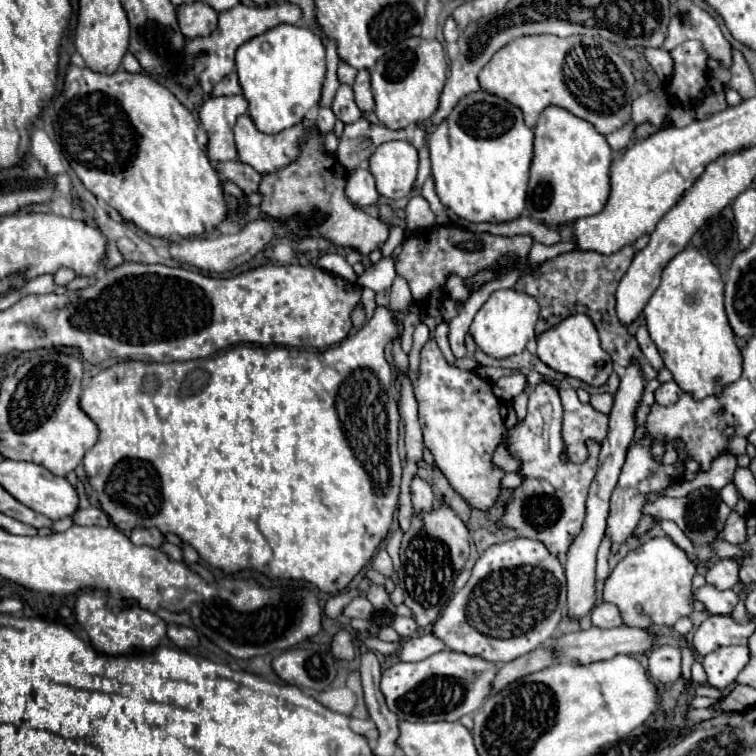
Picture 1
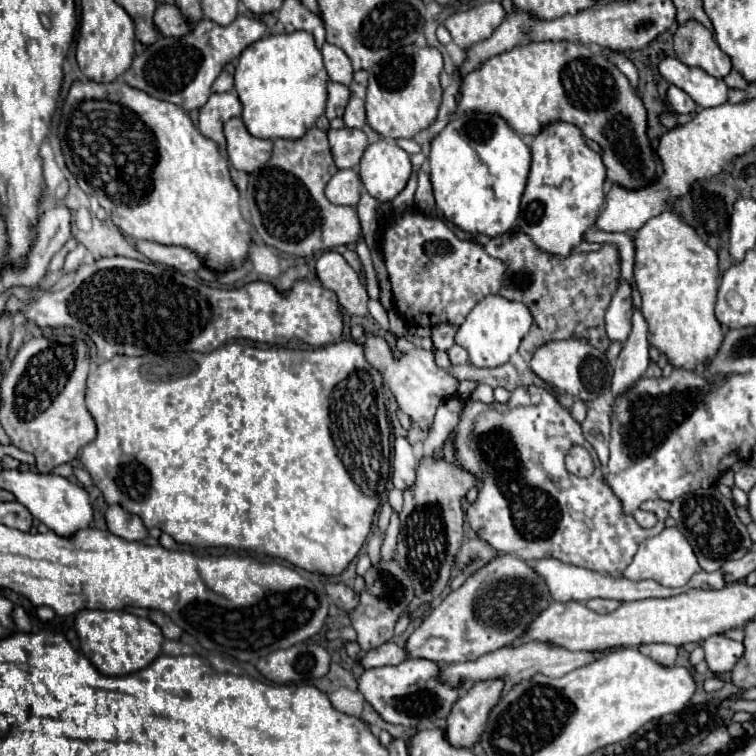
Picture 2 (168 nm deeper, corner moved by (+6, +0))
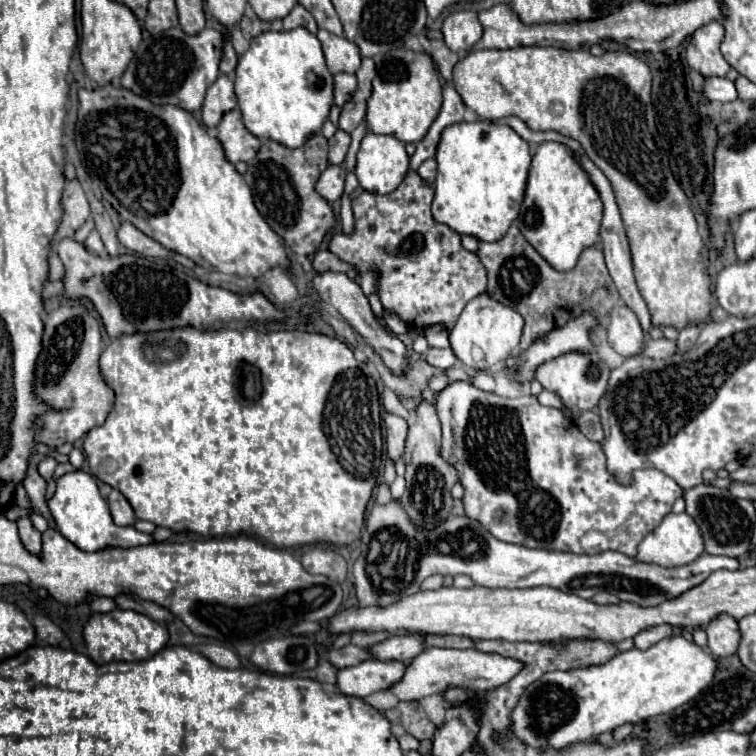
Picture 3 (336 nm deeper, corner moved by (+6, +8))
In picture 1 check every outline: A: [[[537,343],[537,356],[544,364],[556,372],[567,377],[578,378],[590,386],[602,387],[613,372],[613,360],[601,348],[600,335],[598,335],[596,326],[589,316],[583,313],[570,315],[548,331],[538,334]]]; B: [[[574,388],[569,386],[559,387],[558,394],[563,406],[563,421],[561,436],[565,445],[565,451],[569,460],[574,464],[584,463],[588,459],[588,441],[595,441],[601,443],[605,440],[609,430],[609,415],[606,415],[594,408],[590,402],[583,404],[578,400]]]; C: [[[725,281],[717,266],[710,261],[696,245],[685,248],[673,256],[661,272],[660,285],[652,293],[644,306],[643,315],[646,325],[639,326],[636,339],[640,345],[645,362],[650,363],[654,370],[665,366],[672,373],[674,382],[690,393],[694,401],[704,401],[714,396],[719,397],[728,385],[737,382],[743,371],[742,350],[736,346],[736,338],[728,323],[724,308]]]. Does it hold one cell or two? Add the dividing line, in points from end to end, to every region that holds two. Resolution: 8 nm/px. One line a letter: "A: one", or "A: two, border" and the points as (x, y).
A: one
B: one
C: two, border (646, 325), (647, 334), (664, 365)

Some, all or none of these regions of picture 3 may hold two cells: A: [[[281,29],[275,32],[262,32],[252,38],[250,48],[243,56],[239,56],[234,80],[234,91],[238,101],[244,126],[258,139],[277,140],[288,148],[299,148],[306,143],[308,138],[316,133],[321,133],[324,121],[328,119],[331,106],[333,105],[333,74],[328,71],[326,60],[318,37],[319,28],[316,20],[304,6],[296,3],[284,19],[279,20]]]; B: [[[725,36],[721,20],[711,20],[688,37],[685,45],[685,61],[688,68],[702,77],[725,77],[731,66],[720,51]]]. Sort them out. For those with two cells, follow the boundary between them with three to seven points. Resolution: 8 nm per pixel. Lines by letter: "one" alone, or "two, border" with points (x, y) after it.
A: two, border (280, 29), (287, 30), (302, 25), (314, 35)
B: one

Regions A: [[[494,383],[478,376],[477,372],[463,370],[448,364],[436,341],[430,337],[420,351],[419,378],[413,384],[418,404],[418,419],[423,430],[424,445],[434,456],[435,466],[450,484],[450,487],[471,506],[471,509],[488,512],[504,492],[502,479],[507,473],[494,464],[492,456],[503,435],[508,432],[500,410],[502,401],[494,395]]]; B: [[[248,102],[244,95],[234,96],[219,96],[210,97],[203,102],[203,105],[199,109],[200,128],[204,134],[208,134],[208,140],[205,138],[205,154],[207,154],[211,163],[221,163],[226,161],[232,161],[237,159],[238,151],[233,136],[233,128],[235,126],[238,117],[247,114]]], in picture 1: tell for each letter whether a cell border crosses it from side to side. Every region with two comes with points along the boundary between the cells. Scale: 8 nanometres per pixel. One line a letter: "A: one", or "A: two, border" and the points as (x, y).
A: one
B: one

